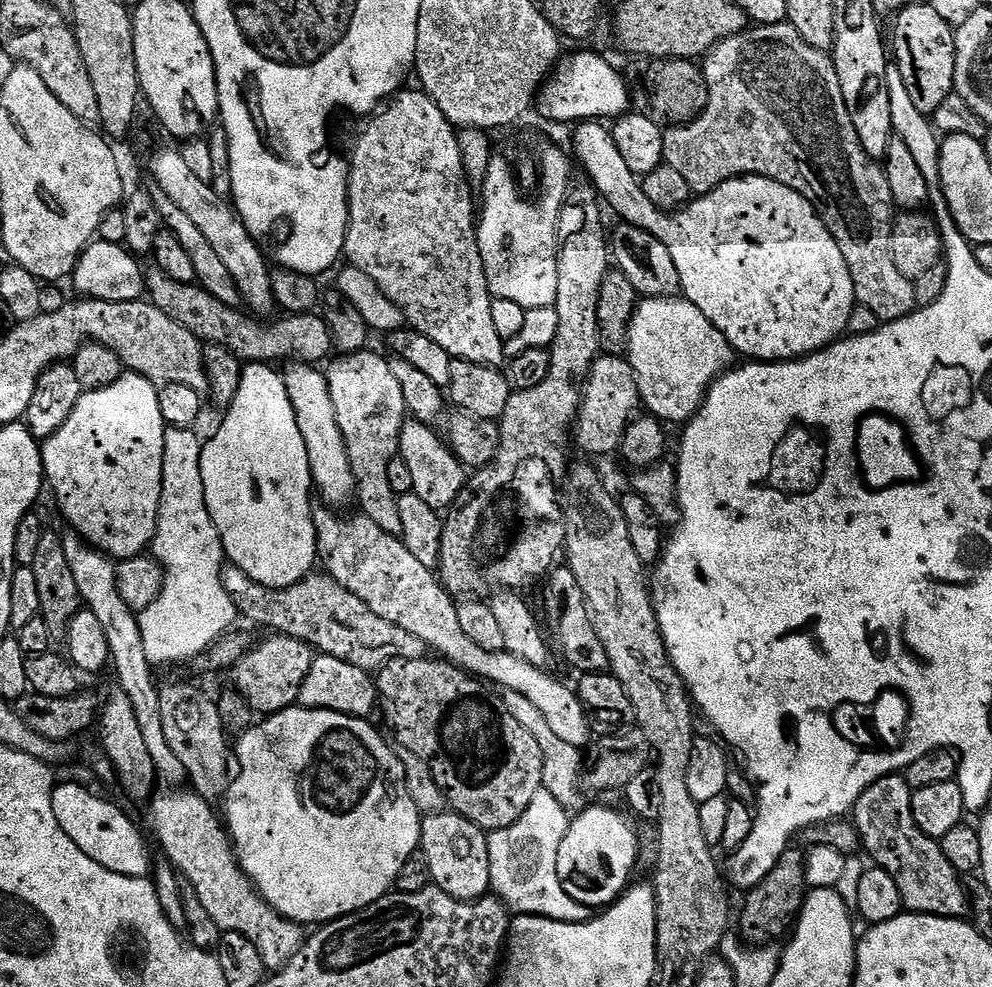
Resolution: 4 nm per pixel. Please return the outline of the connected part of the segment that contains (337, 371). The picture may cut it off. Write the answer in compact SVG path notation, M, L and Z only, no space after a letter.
M371 352L340 354L327 365L330 399L334 402L338 430L342 430L346 438L346 454L350 454L350 466L356 479L355 499L358 504L360 500L359 511L370 518L370 522L382 526L386 534L403 537L400 502L396 492L390 490L390 477L386 470L390 470L390 462L399 453L408 407L388 360Z

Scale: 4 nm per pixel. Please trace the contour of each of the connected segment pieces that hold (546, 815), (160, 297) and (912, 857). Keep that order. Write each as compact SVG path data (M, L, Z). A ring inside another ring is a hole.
M540 788L534 794L530 806L510 826L500 828L488 837L490 850L491 891L499 896L513 913L521 916L545 916L551 920L570 922L579 917L581 905L575 904L566 894L558 878L558 846L568 832L569 809L554 798L546 789Z
M152 266L149 269L146 296L150 303L158 310L162 310L162 314L166 314L166 318L174 318L174 322L178 322L178 326L186 326L186 330L190 330L190 334L197 336L204 344L226 346L226 350L230 350L230 354L234 354L242 362L249 364L276 362L272 360L278 360L286 354L293 353L296 355L293 357L296 357L299 361L316 366L321 363L319 360L325 359L324 361L327 361L333 355L334 349L330 338L330 330L326 326L323 315L317 314L315 311L303 312L297 316L285 315L283 317L285 320L278 321L273 328L267 328L264 325L267 323L261 322L255 315L249 314L240 308L226 306L226 302L218 302L218 298L214 298L214 294L210 294L205 288L201 288L199 284L174 282L174 278L166 278L166 274L162 274L160 268Z
M903 775L878 778L878 782L858 798L850 813L851 823L856 825L867 859L894 878L898 894L902 894L902 902L909 913L951 920L967 917L970 912L969 889L960 881L963 880L961 873L956 872L946 854L942 854L939 840L931 840L918 830L912 809L913 791Z

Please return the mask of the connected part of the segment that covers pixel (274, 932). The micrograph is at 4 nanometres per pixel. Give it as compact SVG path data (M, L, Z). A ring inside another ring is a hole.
M193 790L164 791L161 796L156 794L151 797L152 809L148 812L152 819L152 832L164 847L163 855L183 877L187 887L198 894L198 902L202 902L210 918L218 922L221 933L233 932L242 934L242 938L250 938L258 954L262 954L265 969L283 968L286 962L290 962L290 958L294 958L306 939L305 933L300 933L303 932L301 925L284 919L282 914L275 912L261 898L256 885L236 859L232 837L222 827L221 817L211 803Z

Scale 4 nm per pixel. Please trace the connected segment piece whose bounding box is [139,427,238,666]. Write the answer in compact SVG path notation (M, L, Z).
M169 428L164 430L164 449L162 450L162 498L160 499L160 509L158 510L158 522L156 523L156 537L150 545L151 555L164 568L164 585L162 586L162 594L158 594L158 598L154 598L151 606L146 606L144 612L139 613L140 629L142 630L142 643L146 649L146 658L153 666L160 664L180 664L183 660L192 660L203 657L208 647L215 641L220 639L225 632L233 627L232 624L238 620L238 613L234 602L230 602L230 594L226 594L226 586L222 586L222 570L226 567L226 557L224 555L224 543L220 541L218 530L214 526L214 522L210 518L210 510L206 506L206 486L202 486L202 450L204 445L201 437L196 437L197 433L191 428Z

